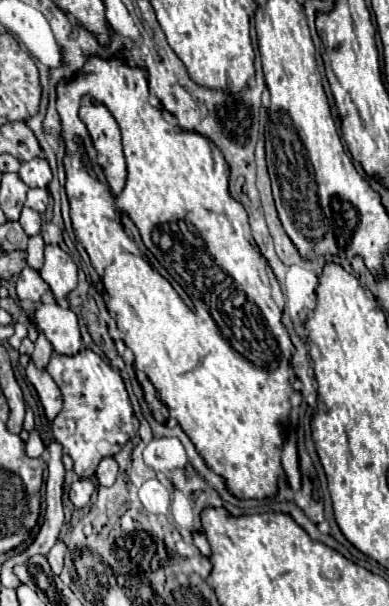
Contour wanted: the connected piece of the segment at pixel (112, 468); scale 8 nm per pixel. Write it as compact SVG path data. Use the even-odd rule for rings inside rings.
M103 458L97 468L97 480L101 486L113 486L117 478L117 462L113 458Z

